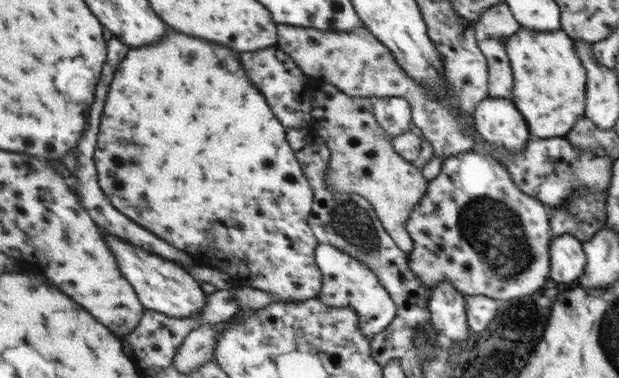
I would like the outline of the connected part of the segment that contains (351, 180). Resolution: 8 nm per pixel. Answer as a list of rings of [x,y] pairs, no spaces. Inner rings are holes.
[[[325,83],[321,87],[313,87],[314,98],[312,100],[313,129],[325,139],[325,144],[330,150],[330,160],[325,173],[325,182],[328,191],[344,193],[357,193],[363,195],[378,214],[381,224],[396,242],[396,245],[407,254],[412,251],[413,239],[408,233],[407,222],[413,209],[418,208],[418,202],[424,197],[428,180],[422,175],[414,164],[422,147],[422,137],[419,133],[410,130],[399,133],[395,138],[389,136],[386,130],[375,118],[372,106],[372,98],[352,97],[339,90],[333,84]]]

